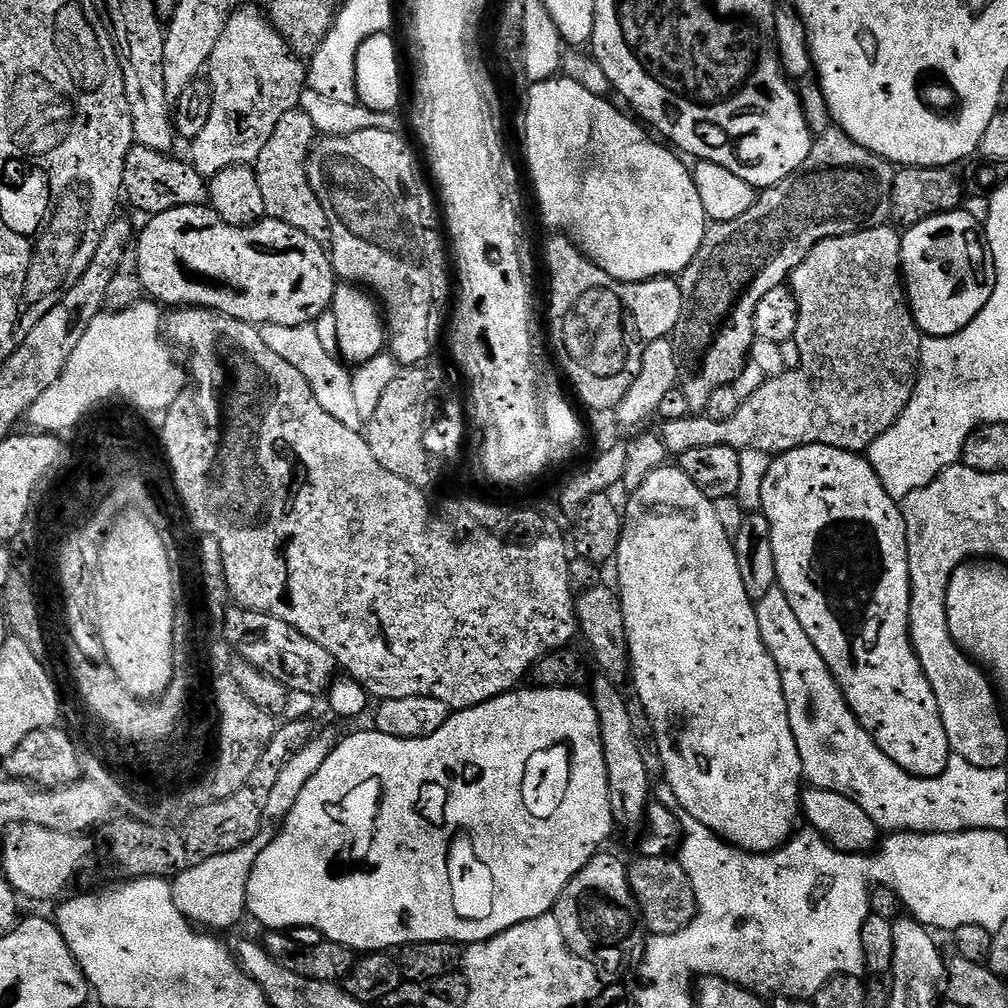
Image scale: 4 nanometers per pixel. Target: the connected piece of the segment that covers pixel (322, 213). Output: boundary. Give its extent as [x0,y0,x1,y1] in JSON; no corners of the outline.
[254,110,332,245]

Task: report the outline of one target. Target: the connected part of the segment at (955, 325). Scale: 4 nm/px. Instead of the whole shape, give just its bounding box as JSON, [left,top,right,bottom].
[900,211,998,337]

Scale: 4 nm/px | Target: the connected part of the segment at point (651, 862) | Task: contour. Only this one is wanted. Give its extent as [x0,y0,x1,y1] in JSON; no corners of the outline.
[628,856,697,936]

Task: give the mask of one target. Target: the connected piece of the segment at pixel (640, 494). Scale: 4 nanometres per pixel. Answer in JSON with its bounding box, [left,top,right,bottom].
[614,466,804,852]

